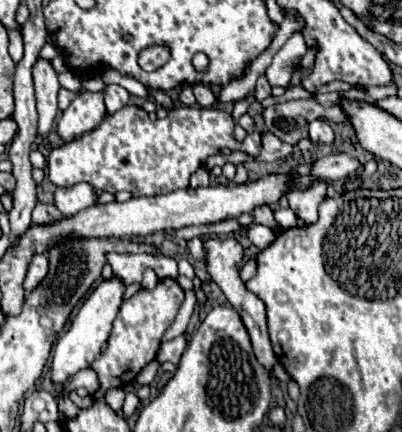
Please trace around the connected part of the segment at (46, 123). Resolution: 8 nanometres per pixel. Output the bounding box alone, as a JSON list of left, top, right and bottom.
[32,56,58,134]

